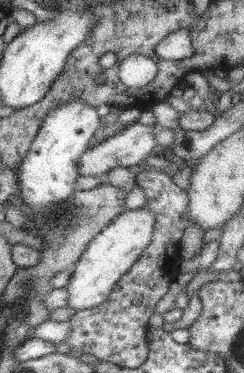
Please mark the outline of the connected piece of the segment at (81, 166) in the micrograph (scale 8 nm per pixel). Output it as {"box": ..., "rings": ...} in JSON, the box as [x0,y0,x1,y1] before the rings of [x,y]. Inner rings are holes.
{"box":[76,122,156,177],"rings":[[[136,122],[90,149],[86,147],[76,161],[78,175],[105,177],[114,167],[127,168],[143,162],[156,149],[152,127]]]}

